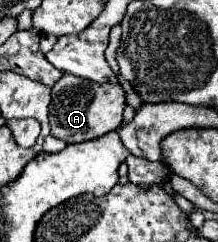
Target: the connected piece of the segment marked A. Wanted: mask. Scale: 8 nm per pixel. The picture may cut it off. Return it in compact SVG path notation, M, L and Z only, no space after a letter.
M64 74L52 88L50 102L50 128L52 136L66 144L78 144L92 138L100 138L122 124L126 94L120 84L92 84L90 80Z

